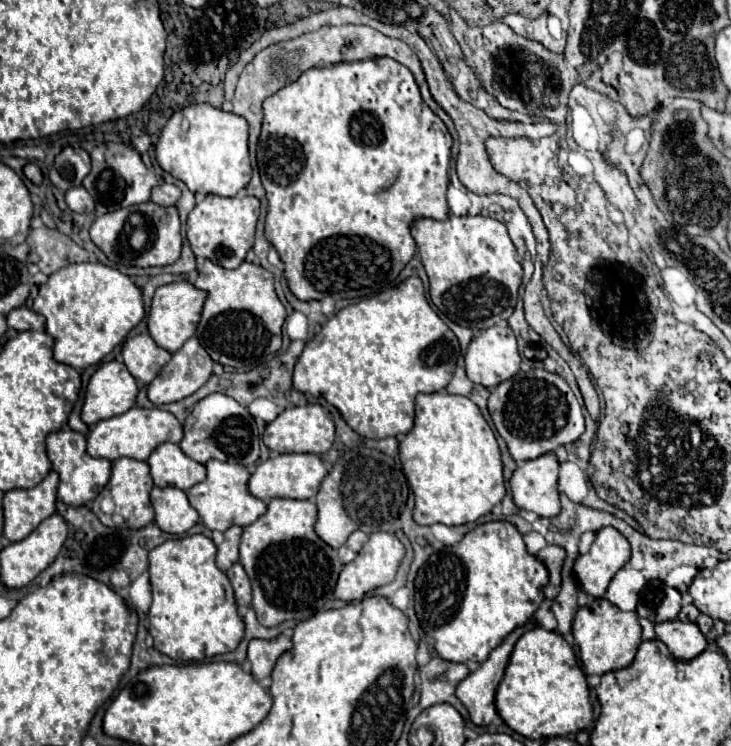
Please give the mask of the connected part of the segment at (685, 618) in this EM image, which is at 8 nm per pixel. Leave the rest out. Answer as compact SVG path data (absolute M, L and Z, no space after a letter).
M685 604L685 606L681 608L681 612L679 612L679 620L681 620L681 622L697 622L699 614L701 614L701 612L699 612L693 604Z

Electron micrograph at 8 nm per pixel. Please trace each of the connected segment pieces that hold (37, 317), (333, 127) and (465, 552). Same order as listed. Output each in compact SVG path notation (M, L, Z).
M21 306L21 308L15 308L7 314L7 324L11 328L15 328L17 332L23 332L23 330L43 330L45 326L45 318L37 312L33 312L31 308L27 306Z
M385 56L361 62L339 62L329 68L309 68L295 82L283 86L279 92L269 96L263 102L263 112L265 118L257 144L257 166L269 202L269 212L265 220L265 238L279 252L281 262L285 264L285 278L289 290L299 300L323 300L325 296L331 296L333 300L343 300L343 298L369 298L391 286L391 282L399 276L403 266L415 254L415 242L409 234L411 222L417 218L433 218L433 220L449 218L445 194L449 184L447 170L451 162L453 140L441 118L435 116L431 108L425 106L425 102L421 100L413 74L399 62Z
M487 522L487 524L481 524L477 526L475 530L467 532L463 536L461 542L457 542L455 546L445 546L441 552L435 552L435 556L431 556L431 560L427 560L427 564L423 564L423 568L417 572L417 578L415 578L415 612L417 612L417 618L419 618L419 624L421 628L425 630L425 634L431 638L431 646L437 650L437 654L443 658L443 660L449 660L449 662L469 662L469 660L475 660L475 662L485 662L487 656L517 628L525 626L531 616L535 614L535 610L541 606L543 602L543 588L547 584L547 568L527 552L525 548L525 542L523 542L523 536L519 534L519 530L511 524L511 522Z

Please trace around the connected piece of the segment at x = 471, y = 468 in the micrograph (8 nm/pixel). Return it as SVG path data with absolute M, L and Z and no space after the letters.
M445 390L433 394L419 394L415 398L415 426L399 444L399 460L409 486L415 494L413 520L417 524L445 524L459 526L475 522L477 518L491 512L505 496L505 480L501 474L501 454L493 430L485 422L479 408L465 396L453 396Z

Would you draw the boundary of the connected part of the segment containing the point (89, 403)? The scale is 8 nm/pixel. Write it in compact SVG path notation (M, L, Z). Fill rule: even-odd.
M105 362L91 376L85 392L81 420L93 426L101 420L119 416L135 406L137 384L121 362Z

